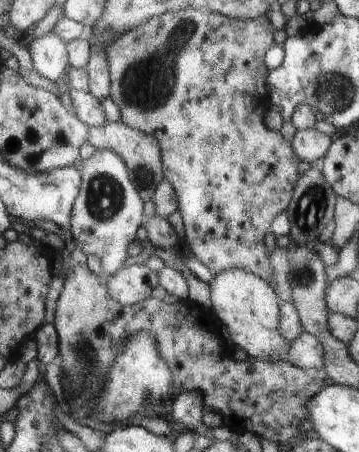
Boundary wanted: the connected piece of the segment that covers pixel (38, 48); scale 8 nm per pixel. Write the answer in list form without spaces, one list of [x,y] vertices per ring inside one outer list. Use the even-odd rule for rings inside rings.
[[[55,30],[28,43],[36,70],[45,78],[58,83],[70,68],[69,43]]]

